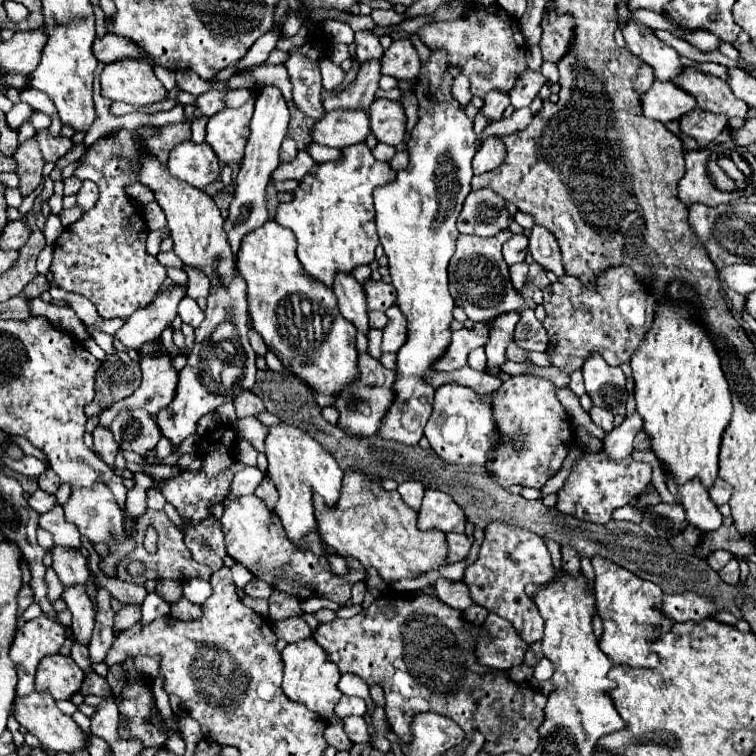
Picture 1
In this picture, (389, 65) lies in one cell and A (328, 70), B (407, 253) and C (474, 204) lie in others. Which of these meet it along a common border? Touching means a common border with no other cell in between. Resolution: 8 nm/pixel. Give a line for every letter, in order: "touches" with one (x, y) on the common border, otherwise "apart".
A: apart
B: touches (418, 70)
C: apart

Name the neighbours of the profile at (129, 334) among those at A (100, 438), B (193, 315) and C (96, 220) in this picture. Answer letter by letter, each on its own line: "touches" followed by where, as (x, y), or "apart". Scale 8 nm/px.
A: apart
B: touches (178, 304)
C: touches (146, 305)

